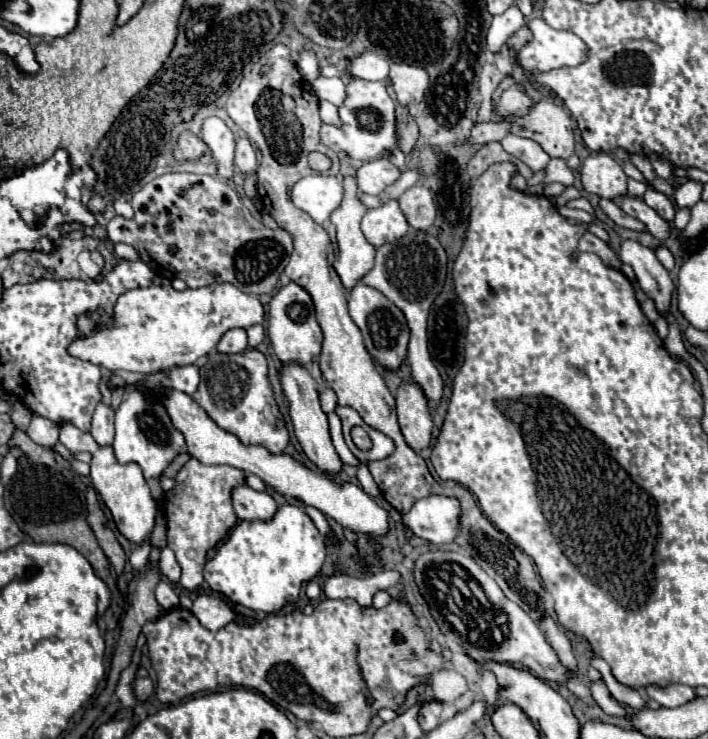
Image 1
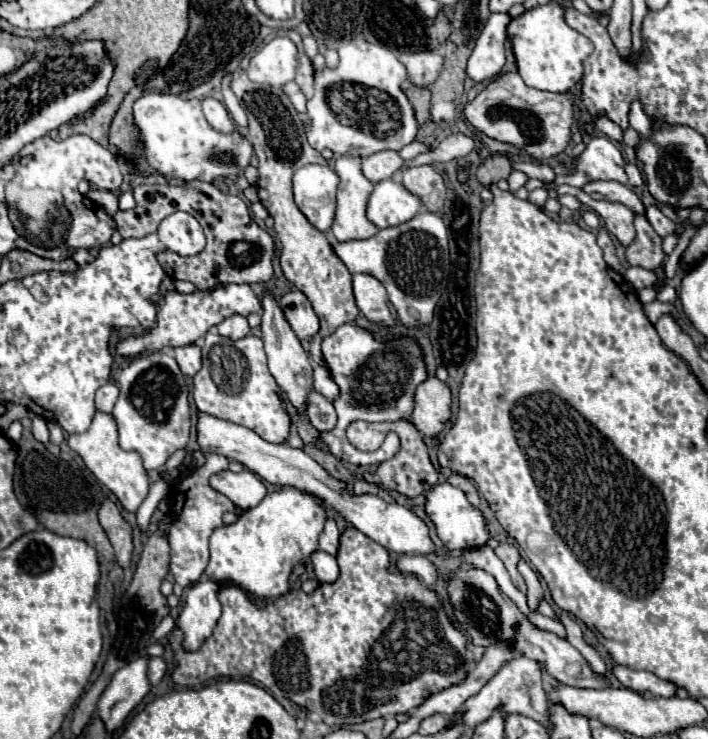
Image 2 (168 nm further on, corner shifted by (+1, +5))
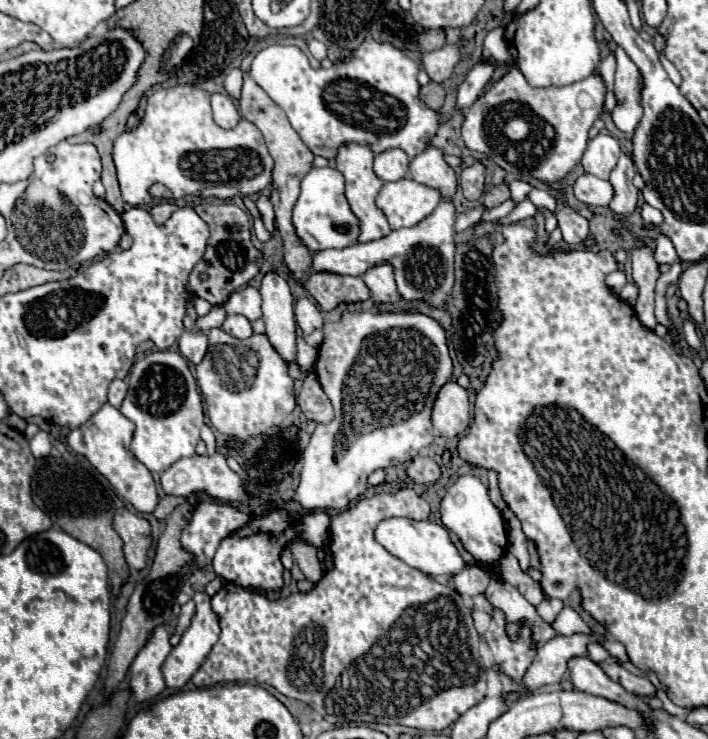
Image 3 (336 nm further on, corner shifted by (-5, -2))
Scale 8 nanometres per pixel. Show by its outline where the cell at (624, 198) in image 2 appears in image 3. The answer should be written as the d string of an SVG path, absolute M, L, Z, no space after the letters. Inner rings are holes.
M582 174L572 188L574 196L588 206L608 206L612 200L612 186L592 174Z

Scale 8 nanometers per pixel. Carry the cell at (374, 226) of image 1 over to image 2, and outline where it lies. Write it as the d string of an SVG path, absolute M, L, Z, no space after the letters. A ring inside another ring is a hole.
M386 179L376 183L370 199L366 215L378 227L396 227L400 223L410 221L422 211L422 203L412 193L406 193L404 185L396 179Z

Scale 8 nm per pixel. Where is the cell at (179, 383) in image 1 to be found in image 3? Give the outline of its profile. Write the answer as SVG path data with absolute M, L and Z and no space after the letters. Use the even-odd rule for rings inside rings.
M188 330L180 336L178 340L178 346L180 346L180 354L190 360L192 364L198 364L204 354L206 354L206 346L208 346L208 338L206 338L206 332L202 330Z

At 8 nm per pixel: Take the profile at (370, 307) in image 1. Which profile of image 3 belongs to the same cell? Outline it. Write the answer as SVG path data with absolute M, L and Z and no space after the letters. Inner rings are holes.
M382 262L372 266L362 274L362 280L368 284L370 294L376 302L398 302L400 294L394 280L394 268L390 262Z

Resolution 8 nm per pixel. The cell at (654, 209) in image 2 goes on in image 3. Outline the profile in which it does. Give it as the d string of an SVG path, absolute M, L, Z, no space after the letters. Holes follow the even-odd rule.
M658 236L658 238L656 238L654 258L656 258L656 262L658 262L660 266L662 266L662 264L674 264L674 262L678 260L676 250L672 248L672 242L670 242L666 236Z

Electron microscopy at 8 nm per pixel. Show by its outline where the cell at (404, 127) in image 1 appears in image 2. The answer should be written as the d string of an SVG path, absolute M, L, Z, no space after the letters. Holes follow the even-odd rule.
M410 87L410 89L406 89L406 97L414 107L416 121L424 123L428 119L428 109L430 109L430 93L428 93L428 89Z

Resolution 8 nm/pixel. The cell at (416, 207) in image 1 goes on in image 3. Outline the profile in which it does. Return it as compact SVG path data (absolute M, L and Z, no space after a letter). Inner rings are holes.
M428 146L410 160L410 178L432 188L440 188L444 198L454 196L458 184L456 172L448 166L442 150L436 146Z

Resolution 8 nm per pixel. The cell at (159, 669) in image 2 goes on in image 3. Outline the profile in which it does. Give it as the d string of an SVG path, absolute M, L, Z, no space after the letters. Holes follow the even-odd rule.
M196 592L192 596L192 600L196 602L196 616L192 618L190 628L182 634L180 642L172 648L172 652L168 654L168 658L162 664L162 674L164 674L166 686L170 686L170 688L182 688L192 678L192 674L200 668L200 664L204 662L204 658L212 650L212 646L216 644L218 634L220 634L218 620L216 620L216 616L212 616L212 608L208 608L210 596L206 592Z

